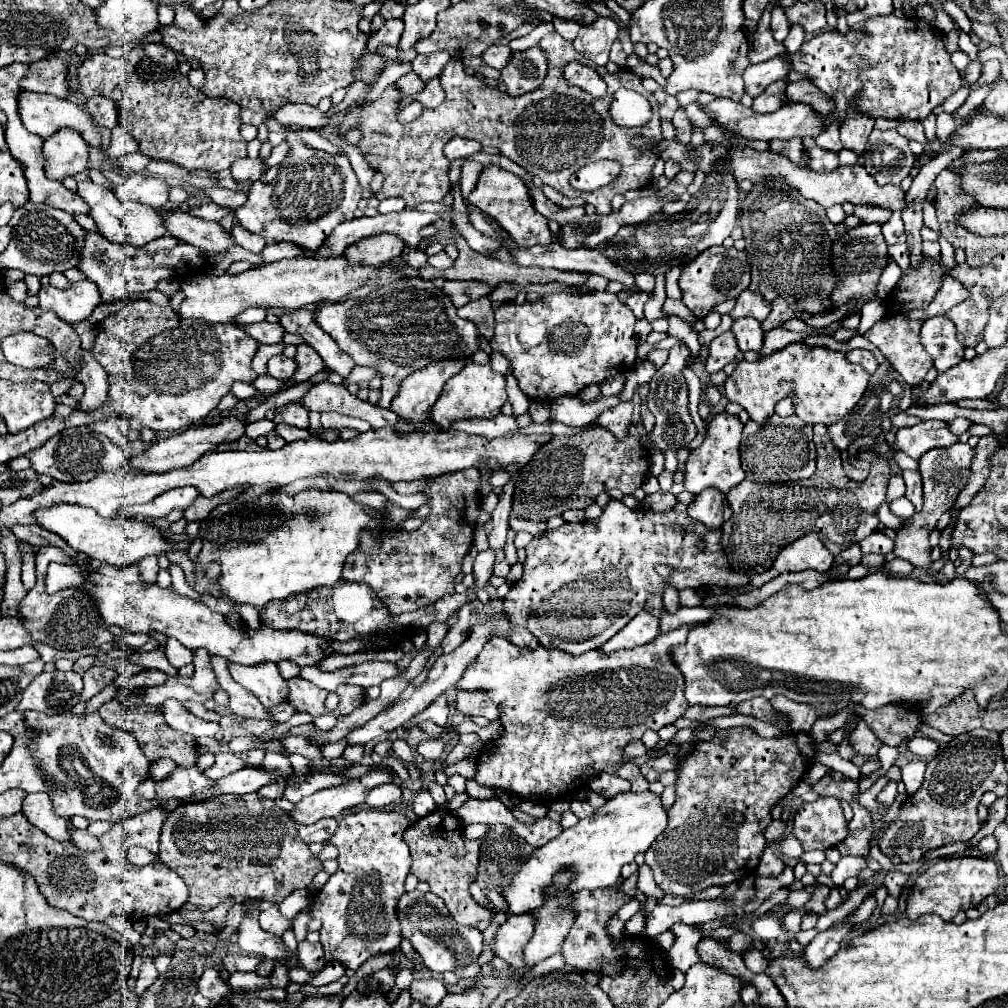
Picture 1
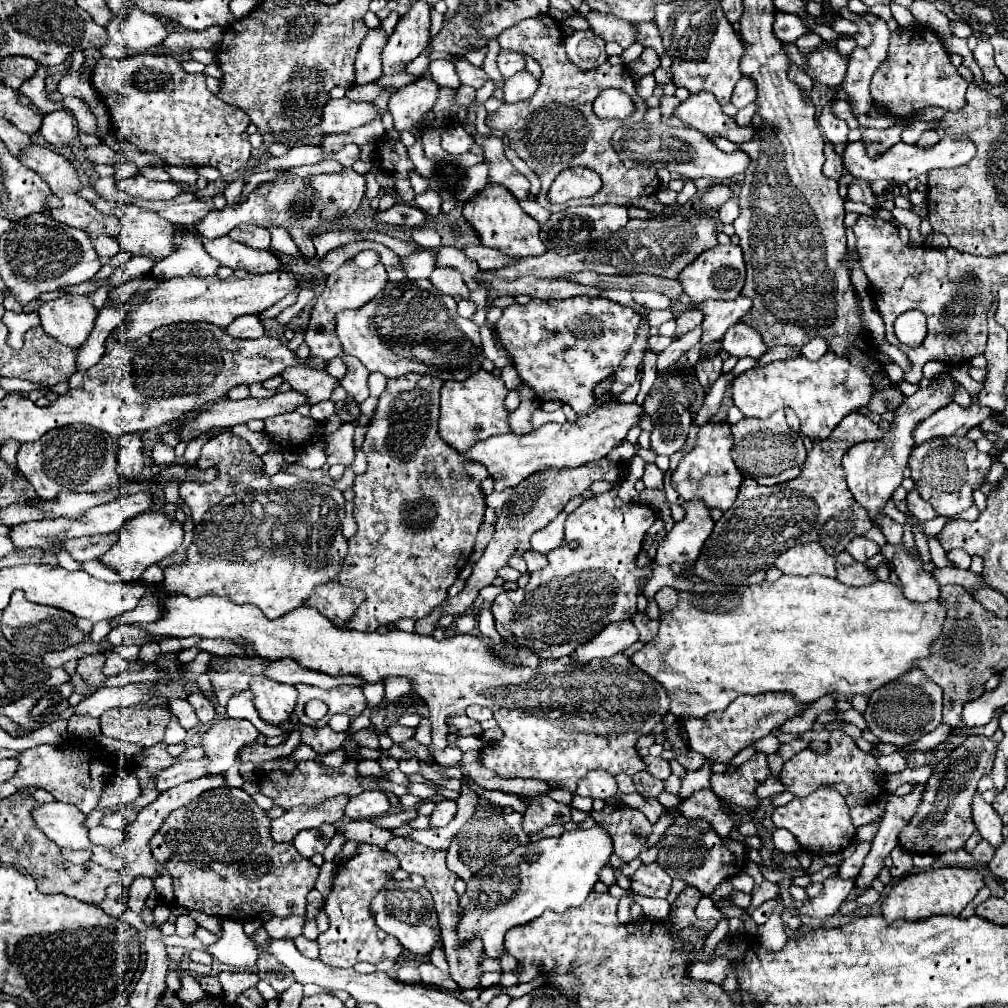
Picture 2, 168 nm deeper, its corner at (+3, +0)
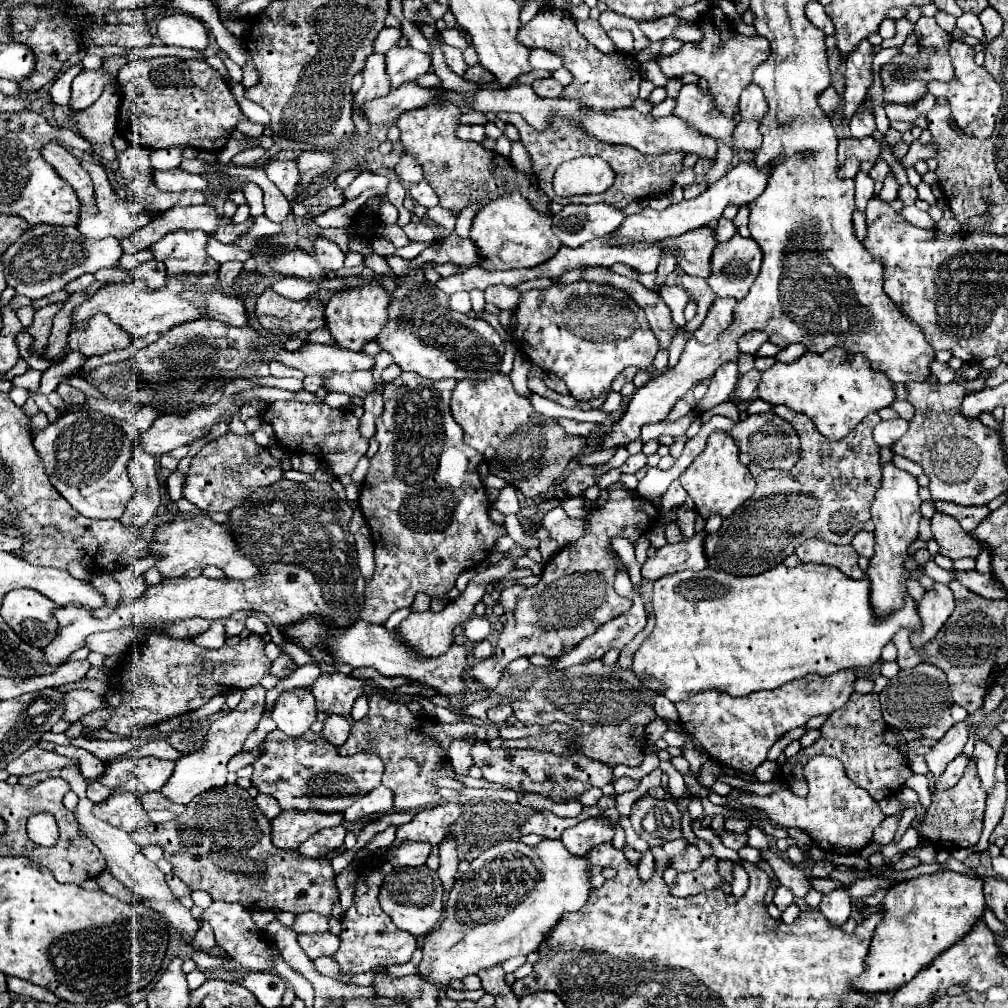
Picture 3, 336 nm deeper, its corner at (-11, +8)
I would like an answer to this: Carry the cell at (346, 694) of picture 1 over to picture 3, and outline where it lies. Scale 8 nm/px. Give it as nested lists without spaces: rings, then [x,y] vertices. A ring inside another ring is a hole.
[[[320,674],[312,684],[312,694],[318,712],[340,714],[344,718],[350,718],[354,702],[366,696],[364,680],[356,680],[348,674]]]

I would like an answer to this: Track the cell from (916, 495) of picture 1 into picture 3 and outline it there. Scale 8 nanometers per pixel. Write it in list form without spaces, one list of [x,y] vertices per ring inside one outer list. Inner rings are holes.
[[[934,500],[934,506],[938,512],[942,514],[948,514],[952,518],[956,518],[960,522],[960,526],[966,530],[966,532],[972,532],[980,520],[984,520],[990,510],[986,506],[974,506],[974,508],[968,508],[968,506],[958,506],[958,504],[948,504],[944,500]]]

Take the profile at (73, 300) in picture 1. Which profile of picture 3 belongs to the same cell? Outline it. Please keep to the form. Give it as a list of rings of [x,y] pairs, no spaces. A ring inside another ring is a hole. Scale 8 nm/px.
[[[104,313],[93,315],[84,326],[72,324],[72,332],[68,336],[68,346],[86,356],[98,356],[116,348],[124,348],[128,342],[128,334]]]

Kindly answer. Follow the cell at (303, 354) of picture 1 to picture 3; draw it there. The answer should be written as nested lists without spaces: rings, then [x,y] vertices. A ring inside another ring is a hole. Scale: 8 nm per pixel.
[[[372,278],[366,284],[358,284],[358,286],[348,286],[344,290],[338,290],[332,294],[332,298],[326,304],[326,326],[332,334],[332,338],[336,340],[336,344],[340,348],[348,348],[354,352],[360,352],[364,348],[364,344],[368,344],[370,340],[374,340],[382,326],[388,320],[386,308],[388,308],[390,296],[382,284],[382,278]]]

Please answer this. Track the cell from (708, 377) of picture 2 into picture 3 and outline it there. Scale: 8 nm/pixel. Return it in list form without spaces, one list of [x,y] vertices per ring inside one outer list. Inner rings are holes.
[[[722,364],[718,368],[718,372],[712,376],[708,392],[706,392],[706,396],[702,398],[702,402],[696,408],[706,412],[706,410],[718,406],[720,402],[728,400],[730,392],[736,386],[736,376],[738,376],[738,364]]]

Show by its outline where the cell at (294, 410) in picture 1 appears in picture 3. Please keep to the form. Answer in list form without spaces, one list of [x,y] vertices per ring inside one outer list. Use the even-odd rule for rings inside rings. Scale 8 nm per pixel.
[[[274,402],[268,406],[268,412],[262,416],[272,424],[278,442],[290,452],[308,452],[318,456],[324,464],[330,466],[334,476],[352,474],[358,460],[368,450],[368,440],[364,440],[358,432],[360,420],[350,410],[334,410],[326,404],[300,404],[300,402]]]

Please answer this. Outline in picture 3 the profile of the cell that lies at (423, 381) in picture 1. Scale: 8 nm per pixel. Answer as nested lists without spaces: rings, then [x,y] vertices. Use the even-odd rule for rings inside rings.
[[[402,372],[396,380],[384,386],[384,414],[376,420],[376,440],[380,450],[370,460],[370,470],[360,490],[360,508],[372,530],[376,568],[374,576],[366,580],[364,606],[360,618],[370,624],[384,624],[394,610],[408,608],[418,592],[436,598],[442,606],[450,604],[446,596],[456,578],[486,560],[494,542],[506,534],[490,516],[490,500],[486,486],[478,472],[484,456],[464,444],[464,430],[450,414],[450,394],[454,380],[424,380],[416,372]]]

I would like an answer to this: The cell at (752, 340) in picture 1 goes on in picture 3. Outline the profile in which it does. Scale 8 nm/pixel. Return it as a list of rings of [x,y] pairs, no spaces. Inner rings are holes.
[[[746,332],[742,338],[740,338],[740,352],[748,352],[748,354],[754,354],[764,342],[768,342],[768,336],[764,332]]]

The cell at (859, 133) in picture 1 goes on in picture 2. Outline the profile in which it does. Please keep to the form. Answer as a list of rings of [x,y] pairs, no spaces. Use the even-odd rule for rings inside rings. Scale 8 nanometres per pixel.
[[[878,18],[872,24],[872,32],[874,32],[874,42],[868,48],[856,48],[854,50],[854,54],[850,56],[846,78],[840,86],[850,96],[852,112],[856,116],[866,114],[870,110],[872,96],[870,96],[868,84],[870,84],[876,68],[888,56],[888,44],[890,44],[888,24],[882,18]]]

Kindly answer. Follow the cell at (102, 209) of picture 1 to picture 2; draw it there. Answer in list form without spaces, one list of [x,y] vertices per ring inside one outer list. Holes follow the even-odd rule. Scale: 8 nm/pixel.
[[[96,200],[92,202],[98,210],[106,212],[106,214],[114,214],[122,220],[122,232],[120,232],[120,242],[122,248],[128,250],[132,256],[150,256],[150,260],[160,262],[164,258],[168,258],[170,254],[174,254],[178,248],[174,244],[174,236],[176,236],[176,228],[174,224],[170,224],[168,220],[162,220],[162,216],[158,216],[152,210],[140,208],[136,204],[128,204],[128,202],[116,202],[116,200]]]

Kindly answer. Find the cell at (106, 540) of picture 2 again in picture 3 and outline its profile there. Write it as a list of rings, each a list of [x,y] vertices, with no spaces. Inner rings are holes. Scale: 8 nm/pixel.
[[[134,446],[130,458],[130,478],[134,494],[128,502],[128,508],[122,516],[124,526],[142,528],[160,506],[160,484],[156,474],[156,456],[144,452],[140,446]]]

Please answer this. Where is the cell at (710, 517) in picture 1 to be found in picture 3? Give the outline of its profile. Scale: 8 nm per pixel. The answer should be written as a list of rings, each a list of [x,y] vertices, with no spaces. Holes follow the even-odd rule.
[[[706,530],[696,532],[690,540],[680,540],[676,544],[668,542],[658,548],[654,558],[648,558],[642,566],[642,576],[654,582],[680,570],[704,570],[708,566],[708,558],[704,556],[704,536],[708,536]]]

